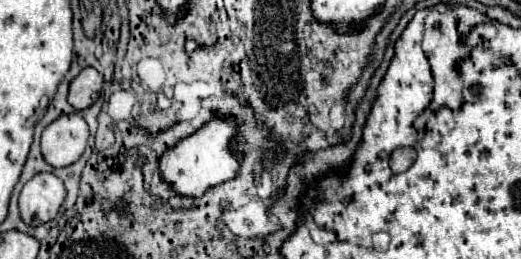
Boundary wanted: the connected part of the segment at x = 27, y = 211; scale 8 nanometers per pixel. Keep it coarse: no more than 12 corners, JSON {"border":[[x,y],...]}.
{"border":[[37,173],[19,195],[21,219],[35,227],[53,221],[65,185]]}

